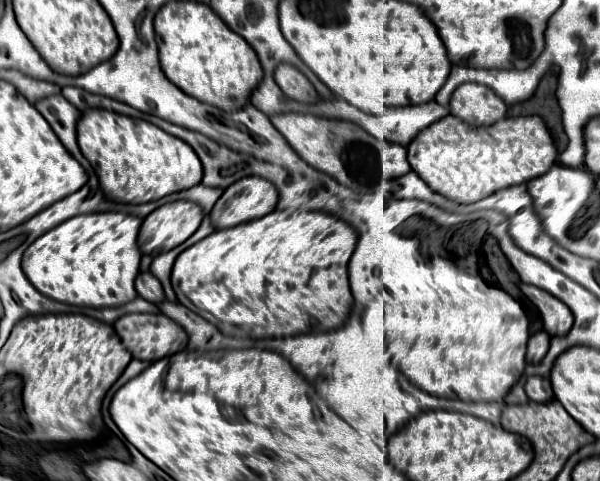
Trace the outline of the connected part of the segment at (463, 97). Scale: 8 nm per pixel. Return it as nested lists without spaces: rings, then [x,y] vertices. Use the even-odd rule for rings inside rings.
[[[463,83],[451,95],[449,111],[471,125],[491,125],[505,117],[507,105],[495,91],[479,83]]]

